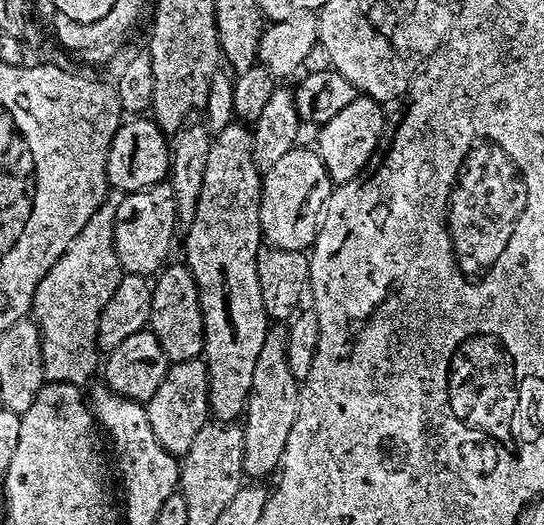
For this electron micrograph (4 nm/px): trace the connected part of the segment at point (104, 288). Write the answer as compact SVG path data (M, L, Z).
M116 189L105 190L102 201L98 205L98 209L94 209L94 213L90 213L90 221L86 221L86 225L82 225L82 233L78 233L78 237L74 237L74 241L66 249L66 253L62 253L62 257L58 257L58 261L46 273L46 277L42 277L42 281L36 286L36 304L32 307L30 316L31 328L36 331L40 341L40 364L44 370L44 377L48 383L82 383L85 385L93 384L93 380L99 380L102 375L102 356L98 353L98 349L94 345L94 325L98 325L98 313L102 313L102 309L106 305L106 301L110 301L110 297L114 293L114 289L118 289L122 278L122 272L116 254L112 248L112 226L114 225L114 209L118 209L118 201L121 192Z

